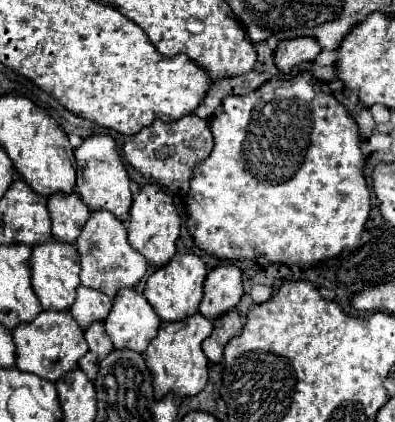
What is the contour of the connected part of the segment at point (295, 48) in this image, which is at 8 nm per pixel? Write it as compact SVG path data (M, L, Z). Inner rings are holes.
M293 38L279 42L275 48L275 66L281 74L289 74L293 66L301 62L311 62L321 52L313 38Z

